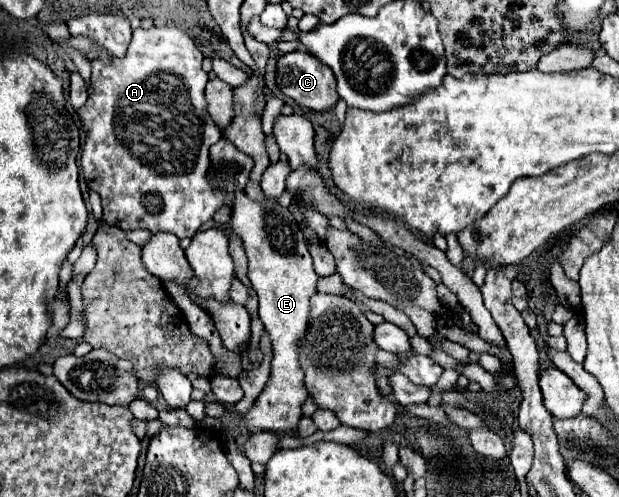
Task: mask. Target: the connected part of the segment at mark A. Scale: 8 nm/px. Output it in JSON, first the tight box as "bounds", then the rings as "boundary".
{"bounds":[78,26,224,238],"boundary":[[[166,26],[166,28],[150,28],[150,30],[142,30],[136,28],[132,32],[132,40],[128,46],[128,52],[124,58],[112,58],[110,64],[100,64],[100,62],[92,62],[92,78],[90,78],[90,96],[86,100],[86,104],[78,110],[80,122],[86,130],[86,144],[82,148],[82,170],[84,170],[84,178],[88,182],[88,188],[98,192],[102,198],[102,220],[110,226],[118,226],[120,230],[128,232],[128,230],[138,230],[138,228],[146,228],[152,234],[158,232],[170,232],[178,238],[192,238],[196,234],[196,230],[212,218],[212,214],[224,206],[224,192],[214,192],[206,180],[206,170],[208,170],[208,148],[212,144],[216,144],[222,136],[220,136],[220,128],[216,128],[216,122],[210,118],[208,114],[208,104],[204,100],[204,88],[208,82],[208,74],[202,72],[202,52],[196,48],[194,40],[190,36],[186,36],[180,28],[176,26]]]}

